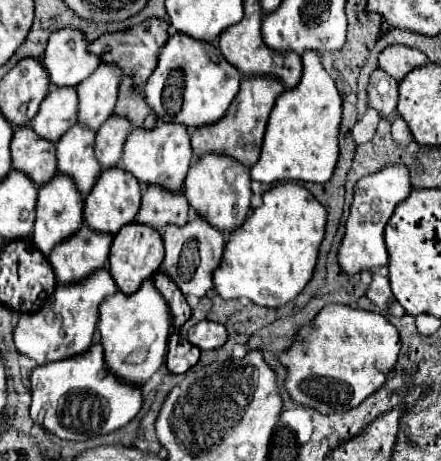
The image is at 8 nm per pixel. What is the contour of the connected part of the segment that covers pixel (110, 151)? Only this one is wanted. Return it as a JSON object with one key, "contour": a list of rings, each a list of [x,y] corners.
{"contour":[[[115,113],[101,125],[101,129],[97,131],[95,153],[97,153],[97,161],[101,163],[103,169],[119,165],[121,153],[123,153],[123,143],[129,133],[131,133],[129,121]]]}

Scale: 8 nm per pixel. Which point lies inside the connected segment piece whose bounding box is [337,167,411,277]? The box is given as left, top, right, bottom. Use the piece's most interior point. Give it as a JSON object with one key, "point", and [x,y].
{"point":[362,249]}

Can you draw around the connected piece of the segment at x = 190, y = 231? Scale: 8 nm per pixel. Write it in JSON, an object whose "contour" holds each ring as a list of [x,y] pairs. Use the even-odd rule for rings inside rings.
{"contour":[[[193,213],[189,221],[189,225],[167,225],[165,227],[165,235],[163,235],[163,243],[165,243],[165,259],[163,259],[163,273],[169,275],[177,287],[183,291],[183,295],[195,295],[195,297],[203,297],[209,289],[213,289],[213,269],[219,265],[219,259],[223,255],[223,247],[225,247],[225,239],[223,233],[217,231],[209,221],[205,221],[199,213]]]}

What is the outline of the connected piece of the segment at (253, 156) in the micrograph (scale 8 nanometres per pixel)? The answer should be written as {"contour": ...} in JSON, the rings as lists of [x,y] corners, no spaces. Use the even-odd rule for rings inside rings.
{"contour":[[[243,77],[239,93],[231,101],[227,113],[219,121],[215,121],[211,125],[197,127],[191,133],[191,145],[193,145],[195,157],[209,153],[209,151],[221,151],[225,155],[235,157],[243,165],[251,167],[259,157],[269,113],[275,105],[277,95],[283,89],[285,89],[285,85],[281,85],[281,81],[277,81],[277,77]]]}

